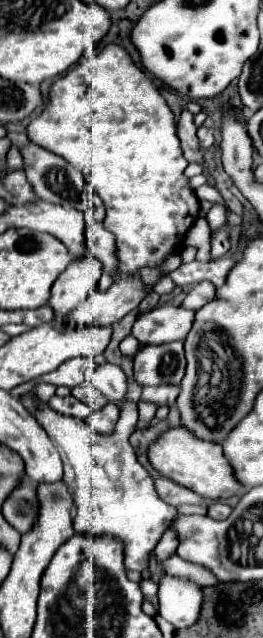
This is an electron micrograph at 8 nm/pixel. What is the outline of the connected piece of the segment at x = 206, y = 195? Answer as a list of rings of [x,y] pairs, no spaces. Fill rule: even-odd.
[[[204,184],[195,190],[195,194],[199,201],[209,201],[212,203],[224,204],[224,199],[215,187]]]

